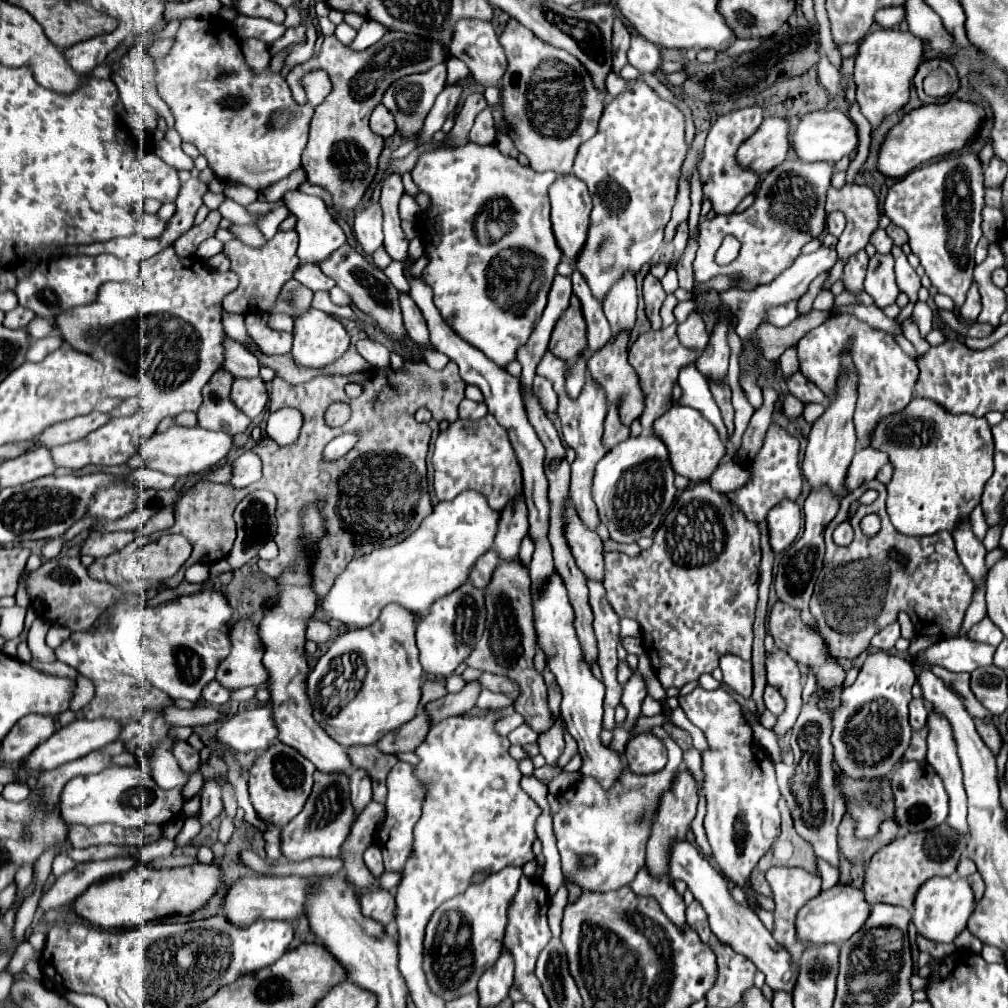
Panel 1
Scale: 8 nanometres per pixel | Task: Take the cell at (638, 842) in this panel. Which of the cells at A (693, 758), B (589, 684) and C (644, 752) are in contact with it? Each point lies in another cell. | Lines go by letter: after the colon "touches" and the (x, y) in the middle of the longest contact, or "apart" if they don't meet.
A: touches (682, 760)
B: touches (600, 785)
C: touches (666, 757)

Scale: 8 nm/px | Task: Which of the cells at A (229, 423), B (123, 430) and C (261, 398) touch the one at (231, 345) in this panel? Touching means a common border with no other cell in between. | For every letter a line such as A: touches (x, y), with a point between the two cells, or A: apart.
A: touches (228, 373)
B: touches (222, 352)
C: touches (246, 378)

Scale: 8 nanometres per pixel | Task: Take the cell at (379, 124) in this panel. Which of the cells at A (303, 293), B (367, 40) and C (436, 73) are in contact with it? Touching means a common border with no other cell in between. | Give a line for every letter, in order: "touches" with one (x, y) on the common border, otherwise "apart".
A: apart
B: apart
C: touches (392, 114)

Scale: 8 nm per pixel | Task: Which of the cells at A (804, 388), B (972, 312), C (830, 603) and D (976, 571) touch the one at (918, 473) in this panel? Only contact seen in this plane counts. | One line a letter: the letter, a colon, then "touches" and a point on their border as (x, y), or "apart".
A: apart
B: apart
C: touches (900, 531)
D: touches (959, 524)

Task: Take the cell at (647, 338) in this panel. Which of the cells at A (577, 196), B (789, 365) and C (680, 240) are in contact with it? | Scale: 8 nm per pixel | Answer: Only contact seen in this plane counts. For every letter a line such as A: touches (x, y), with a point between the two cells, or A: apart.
A: apart
B: apart
C: apart

